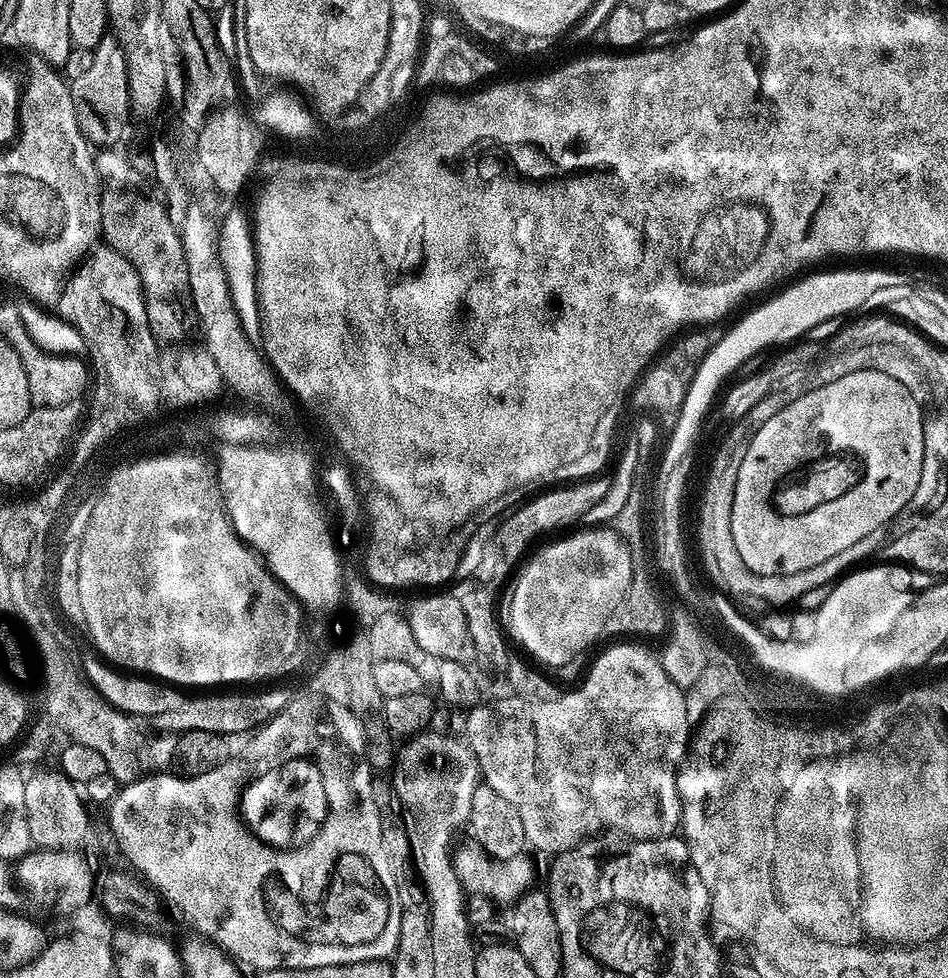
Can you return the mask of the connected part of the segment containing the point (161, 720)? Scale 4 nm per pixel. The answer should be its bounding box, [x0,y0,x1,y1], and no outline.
[144,686,294,736]

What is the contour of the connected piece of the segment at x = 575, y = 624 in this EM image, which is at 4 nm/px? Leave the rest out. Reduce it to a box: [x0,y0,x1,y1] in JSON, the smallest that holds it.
[506,526,632,666]

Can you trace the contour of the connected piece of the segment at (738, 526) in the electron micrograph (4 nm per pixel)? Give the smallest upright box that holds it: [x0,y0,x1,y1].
[730,371,926,574]

